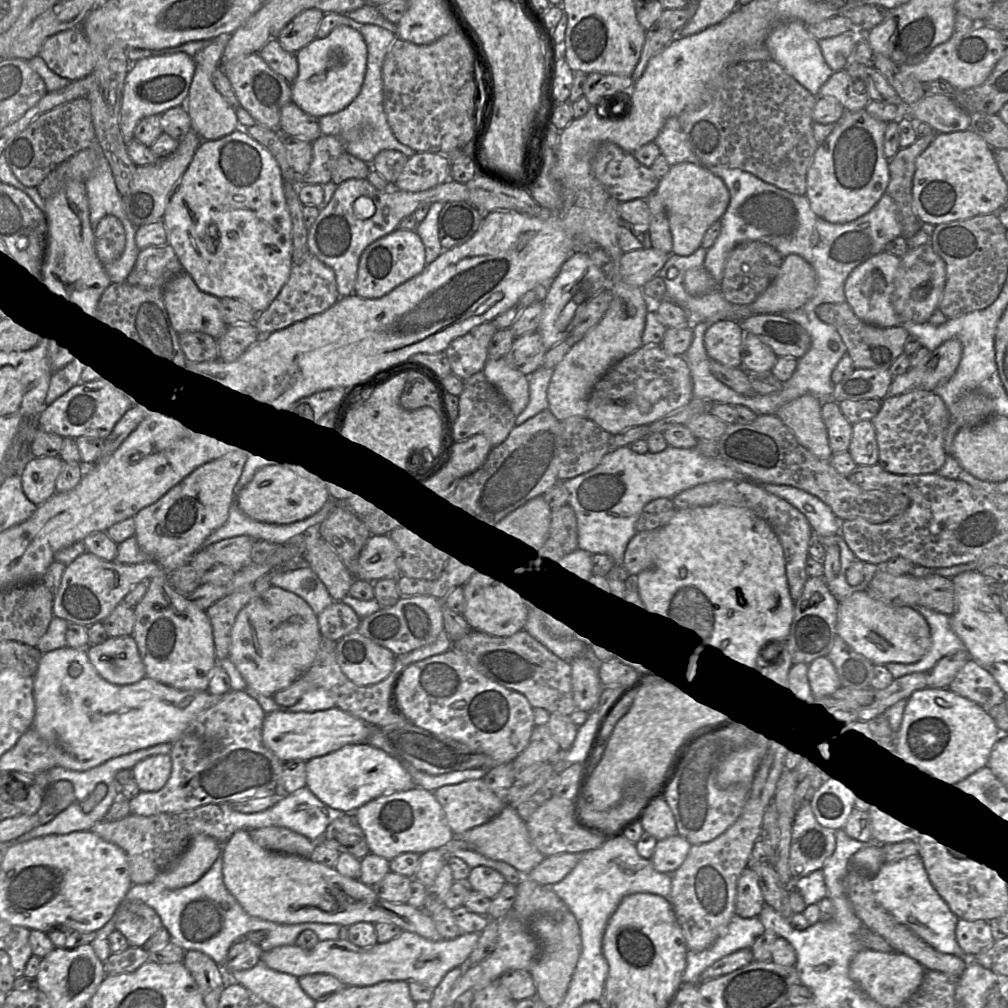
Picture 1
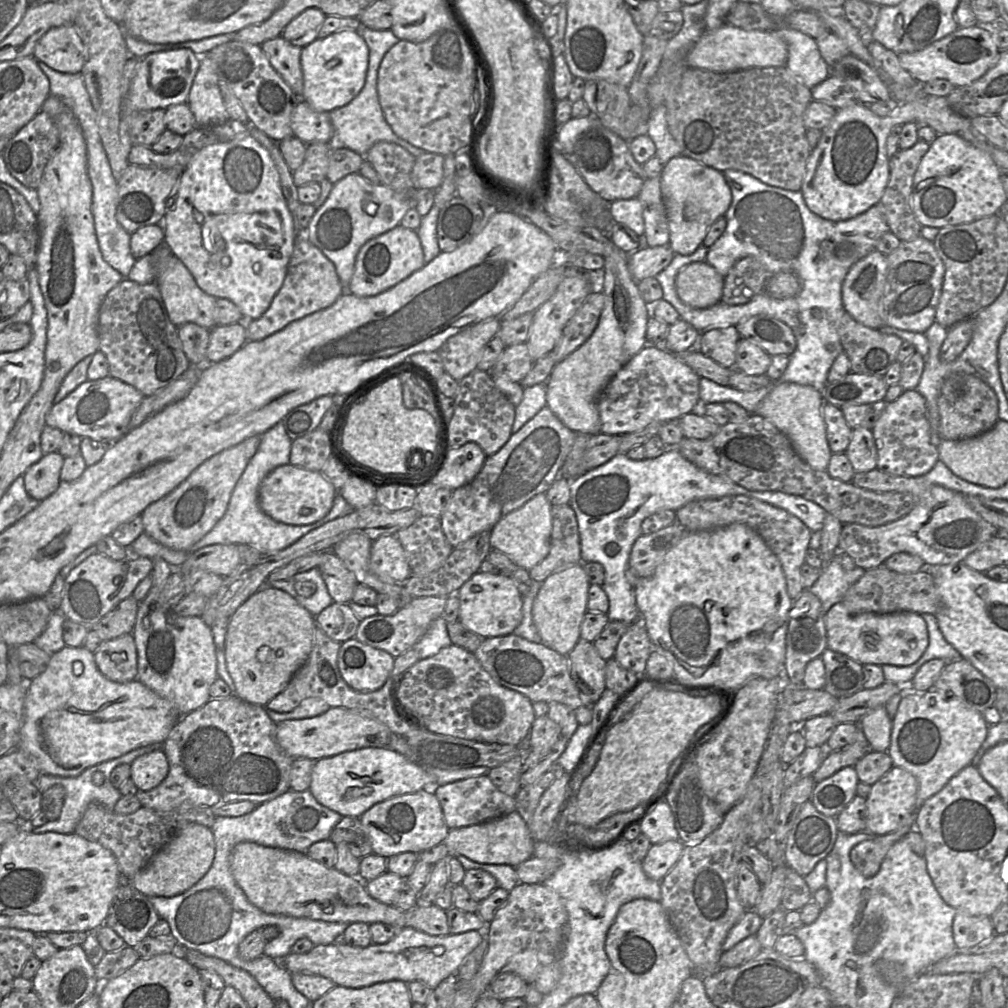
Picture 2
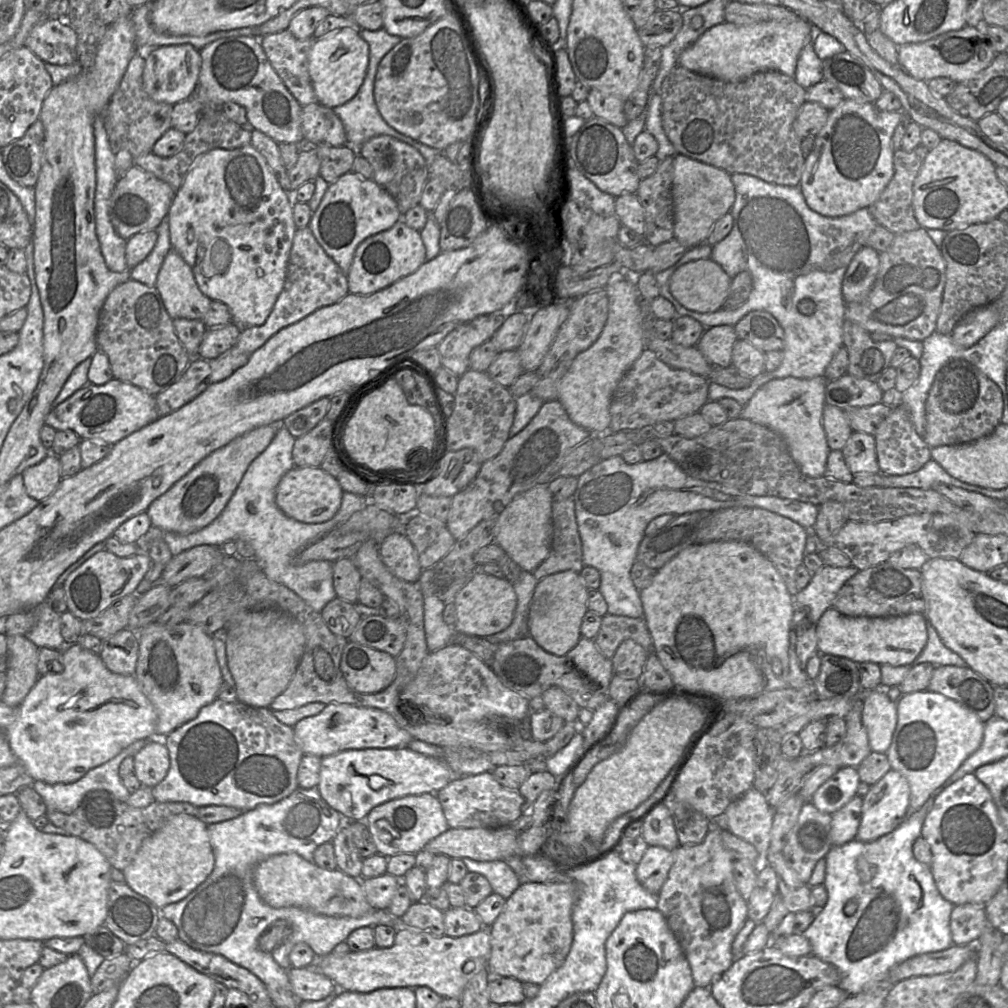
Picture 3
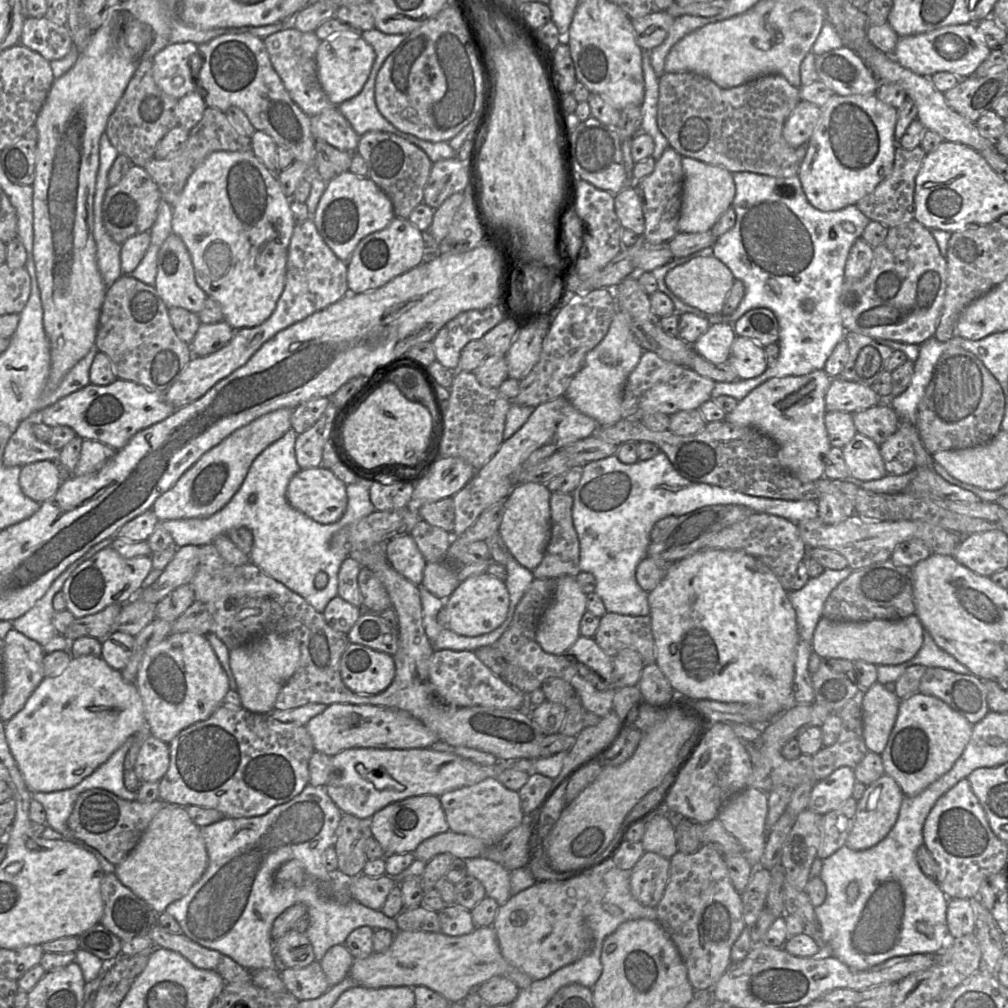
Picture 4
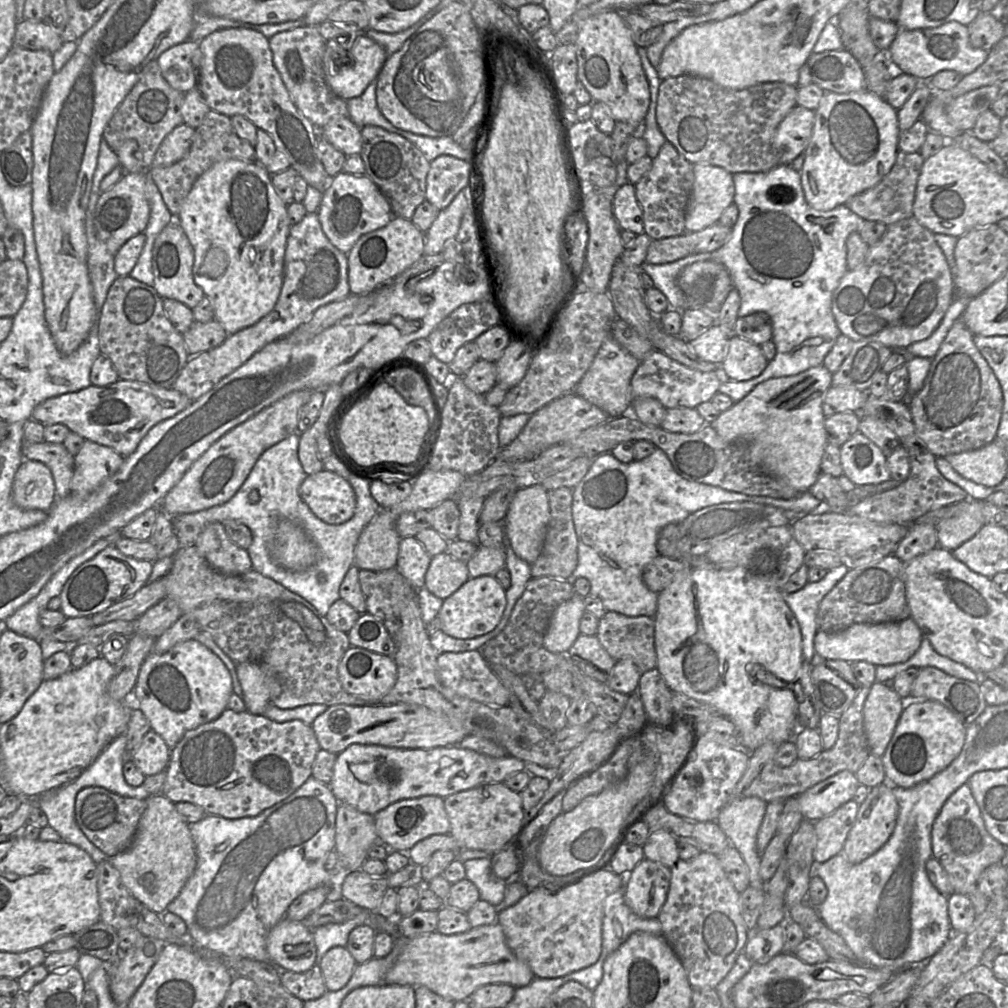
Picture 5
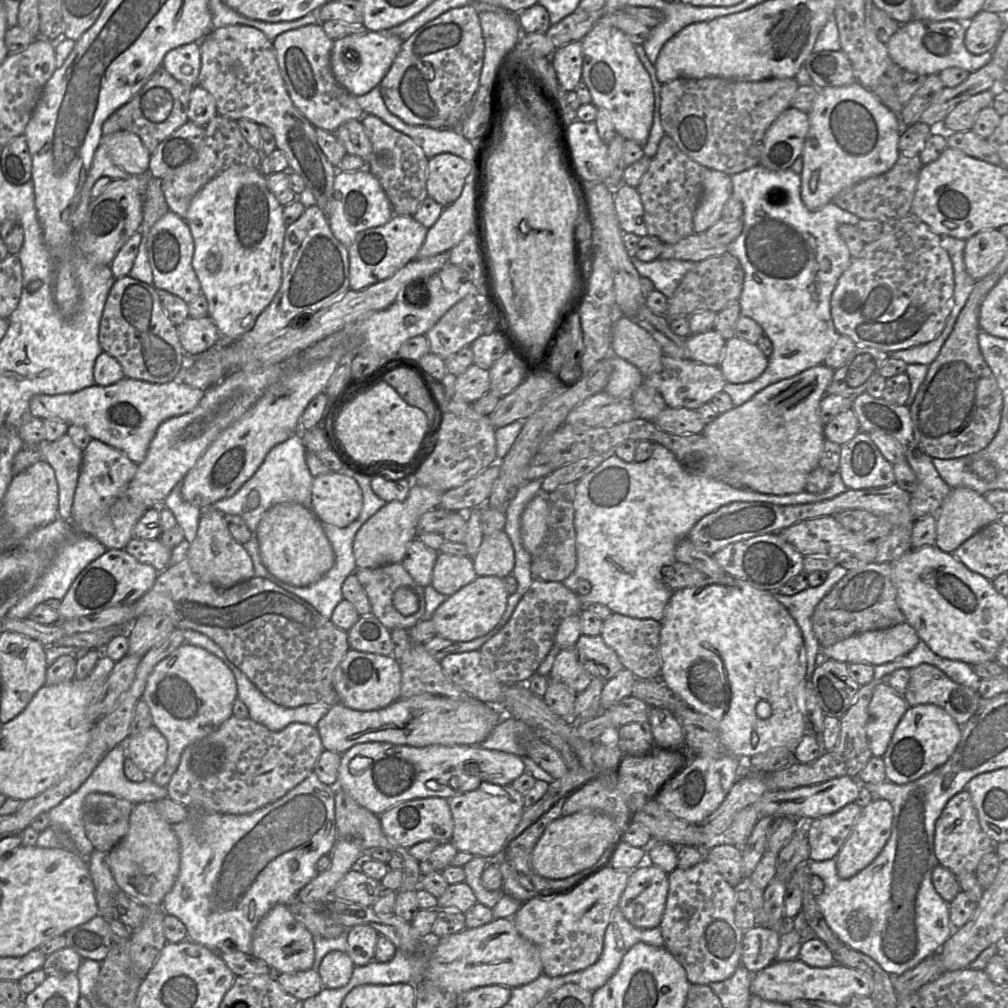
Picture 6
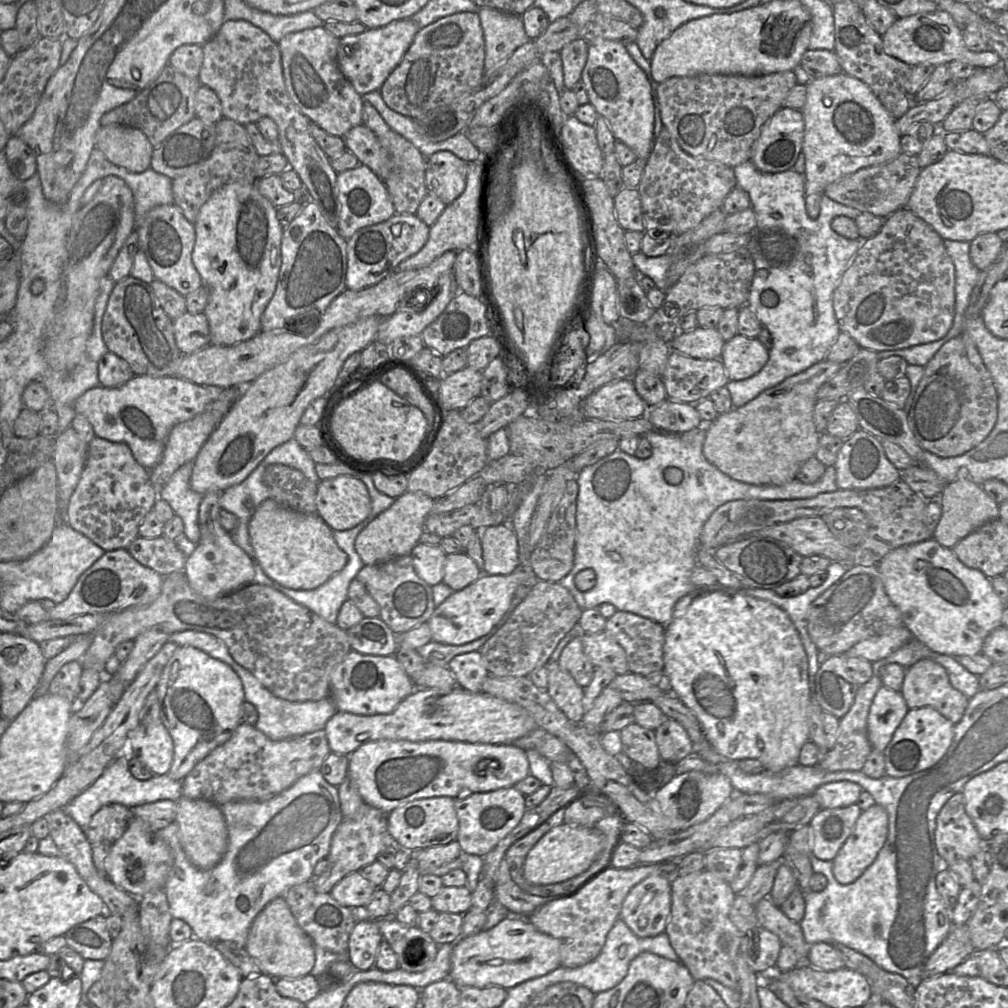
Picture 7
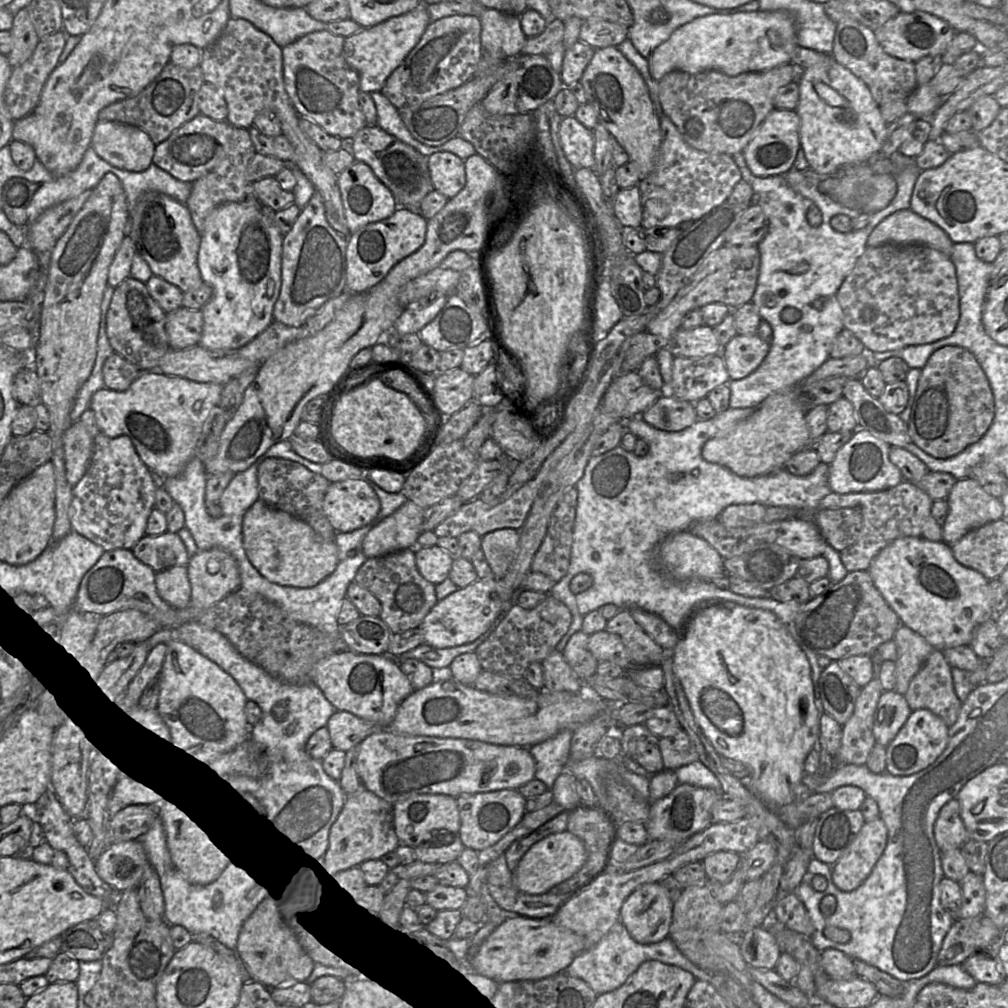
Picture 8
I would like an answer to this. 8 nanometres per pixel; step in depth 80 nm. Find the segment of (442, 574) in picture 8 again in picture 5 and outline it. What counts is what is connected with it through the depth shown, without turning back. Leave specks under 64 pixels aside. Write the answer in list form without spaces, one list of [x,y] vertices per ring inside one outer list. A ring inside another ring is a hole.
[[[415,537],[403,538],[400,542],[396,569],[416,589],[425,586],[426,572],[432,556]]]

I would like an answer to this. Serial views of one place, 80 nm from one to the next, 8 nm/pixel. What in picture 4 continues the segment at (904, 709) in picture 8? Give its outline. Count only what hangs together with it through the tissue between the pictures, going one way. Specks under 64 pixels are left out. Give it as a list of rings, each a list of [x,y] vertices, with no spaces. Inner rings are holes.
[[[878,682],[865,690],[862,701],[862,727],[863,737],[868,751],[879,755],[884,751],[896,722],[900,701],[895,693],[889,692]]]

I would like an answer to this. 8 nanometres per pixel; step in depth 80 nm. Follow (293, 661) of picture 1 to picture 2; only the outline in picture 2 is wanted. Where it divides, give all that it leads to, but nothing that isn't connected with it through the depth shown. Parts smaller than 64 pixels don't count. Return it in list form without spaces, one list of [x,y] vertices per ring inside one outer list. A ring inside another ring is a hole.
[[[265,585],[248,598],[230,618],[225,658],[234,681],[234,694],[265,707],[282,692],[307,660],[313,645],[316,617],[286,591]]]

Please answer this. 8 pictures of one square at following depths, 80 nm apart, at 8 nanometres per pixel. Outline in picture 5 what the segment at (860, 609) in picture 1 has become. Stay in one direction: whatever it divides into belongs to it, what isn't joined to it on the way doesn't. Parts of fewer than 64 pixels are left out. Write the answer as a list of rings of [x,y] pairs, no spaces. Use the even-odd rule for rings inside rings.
[[[909,617],[901,622],[854,624],[839,632],[818,629],[814,639],[815,652],[826,660],[867,662],[874,666],[894,665],[910,659],[919,649],[923,634]]]

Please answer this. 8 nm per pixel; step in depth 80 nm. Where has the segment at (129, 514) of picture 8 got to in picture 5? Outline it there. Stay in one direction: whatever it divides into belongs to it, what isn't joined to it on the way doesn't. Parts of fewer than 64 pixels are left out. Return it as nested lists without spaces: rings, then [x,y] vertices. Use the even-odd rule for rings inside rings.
[[[85,440],[81,450],[75,456],[71,493],[90,494],[119,470],[124,459],[124,456],[111,447]]]

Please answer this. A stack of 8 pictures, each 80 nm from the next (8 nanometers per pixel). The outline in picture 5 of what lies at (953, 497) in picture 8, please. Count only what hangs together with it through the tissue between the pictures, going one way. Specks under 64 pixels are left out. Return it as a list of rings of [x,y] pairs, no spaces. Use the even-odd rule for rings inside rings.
[[[968,498],[945,506],[944,516],[936,525],[938,547],[952,552],[985,525],[982,501]]]

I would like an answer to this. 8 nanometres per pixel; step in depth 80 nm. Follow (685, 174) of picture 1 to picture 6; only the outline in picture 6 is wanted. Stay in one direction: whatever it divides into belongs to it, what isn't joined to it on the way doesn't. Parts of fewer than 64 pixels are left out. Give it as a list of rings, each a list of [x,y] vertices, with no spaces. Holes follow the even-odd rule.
[[[705,169],[700,201],[693,216],[694,233],[703,233],[722,218],[722,210],[733,193],[731,176]]]

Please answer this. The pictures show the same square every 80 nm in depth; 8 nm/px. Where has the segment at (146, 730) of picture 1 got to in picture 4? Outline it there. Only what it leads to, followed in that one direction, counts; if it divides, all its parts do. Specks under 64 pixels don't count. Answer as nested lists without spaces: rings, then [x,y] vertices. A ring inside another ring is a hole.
[[[82,656],[72,658],[61,675],[45,677],[4,729],[28,790],[46,793],[79,784],[127,739],[146,730],[146,719],[136,683],[126,681],[101,657]]]

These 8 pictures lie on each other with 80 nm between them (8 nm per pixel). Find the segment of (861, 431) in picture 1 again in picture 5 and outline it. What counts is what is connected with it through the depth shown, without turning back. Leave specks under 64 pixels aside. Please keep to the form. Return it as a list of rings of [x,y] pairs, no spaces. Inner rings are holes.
[[[859,432],[840,447],[840,456],[843,474],[857,486],[891,479],[886,465],[887,456]]]

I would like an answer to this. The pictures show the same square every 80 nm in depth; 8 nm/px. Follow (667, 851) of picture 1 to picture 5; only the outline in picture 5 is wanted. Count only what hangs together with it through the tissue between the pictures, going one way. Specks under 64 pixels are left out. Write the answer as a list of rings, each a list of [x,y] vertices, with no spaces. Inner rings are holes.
[[[647,858],[624,877],[626,905],[641,918],[657,918],[670,884],[670,868]]]

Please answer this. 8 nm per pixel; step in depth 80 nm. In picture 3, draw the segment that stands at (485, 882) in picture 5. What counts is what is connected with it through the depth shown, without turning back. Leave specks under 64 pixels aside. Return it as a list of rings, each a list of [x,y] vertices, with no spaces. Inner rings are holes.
[[[470,858],[461,859],[468,872],[480,873],[487,878],[494,893],[506,900],[522,884],[521,878],[503,861],[476,861]]]

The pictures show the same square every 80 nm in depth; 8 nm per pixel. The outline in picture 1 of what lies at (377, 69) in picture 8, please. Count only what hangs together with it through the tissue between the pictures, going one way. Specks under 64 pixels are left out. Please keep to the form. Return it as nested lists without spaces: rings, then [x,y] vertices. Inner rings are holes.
[[[338,26],[325,38],[315,38],[296,52],[298,75],[290,84],[291,102],[320,118],[346,108],[360,93],[367,68],[367,46],[352,26]]]

